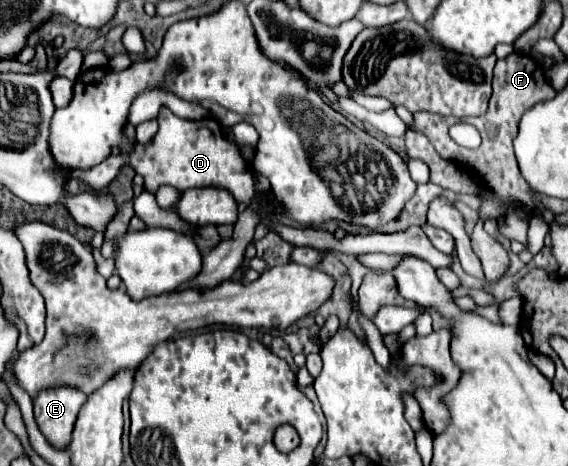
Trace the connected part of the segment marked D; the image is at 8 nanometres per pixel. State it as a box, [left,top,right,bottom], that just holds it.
[73,107,255,204]

